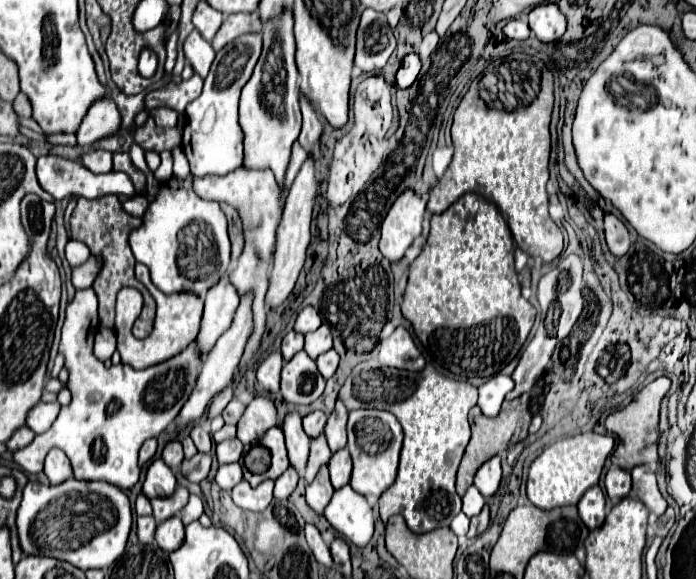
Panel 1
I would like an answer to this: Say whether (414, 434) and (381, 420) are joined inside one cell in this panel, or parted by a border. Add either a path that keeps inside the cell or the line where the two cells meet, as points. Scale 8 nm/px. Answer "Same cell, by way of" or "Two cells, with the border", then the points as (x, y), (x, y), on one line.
Two cells, with the border (348, 411), (366, 408), (388, 411), (397, 418), (397, 421), (399, 421), (403, 428), (404, 439), (397, 478), (376, 500)

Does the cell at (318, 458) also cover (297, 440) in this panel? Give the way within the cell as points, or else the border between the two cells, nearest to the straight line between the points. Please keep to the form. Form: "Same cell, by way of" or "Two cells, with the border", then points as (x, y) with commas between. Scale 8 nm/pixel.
Two cells, with the border (301, 476), (307, 470), (307, 463), (310, 455), (310, 440)

